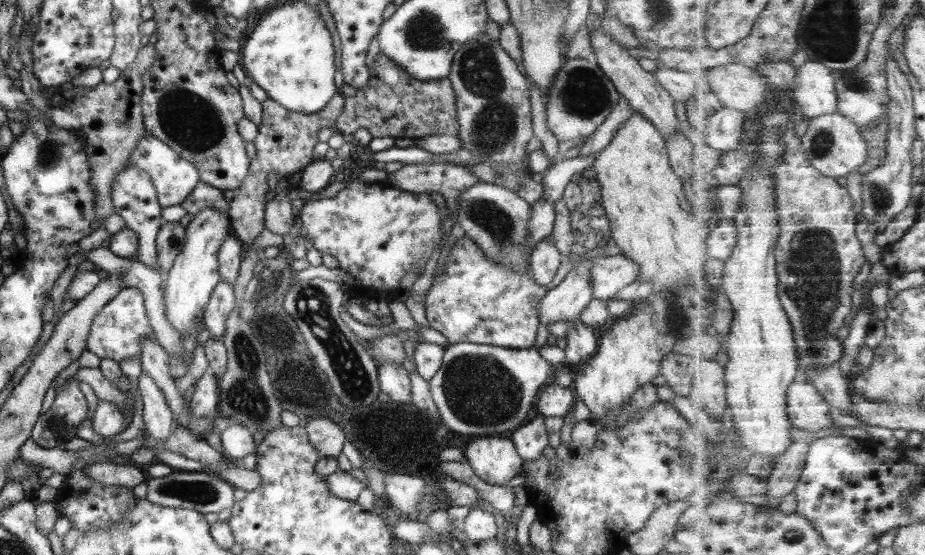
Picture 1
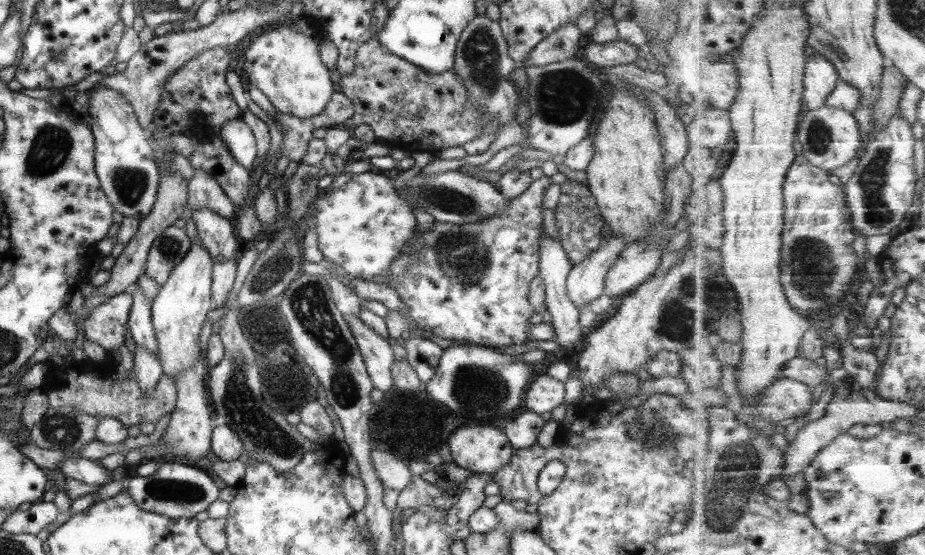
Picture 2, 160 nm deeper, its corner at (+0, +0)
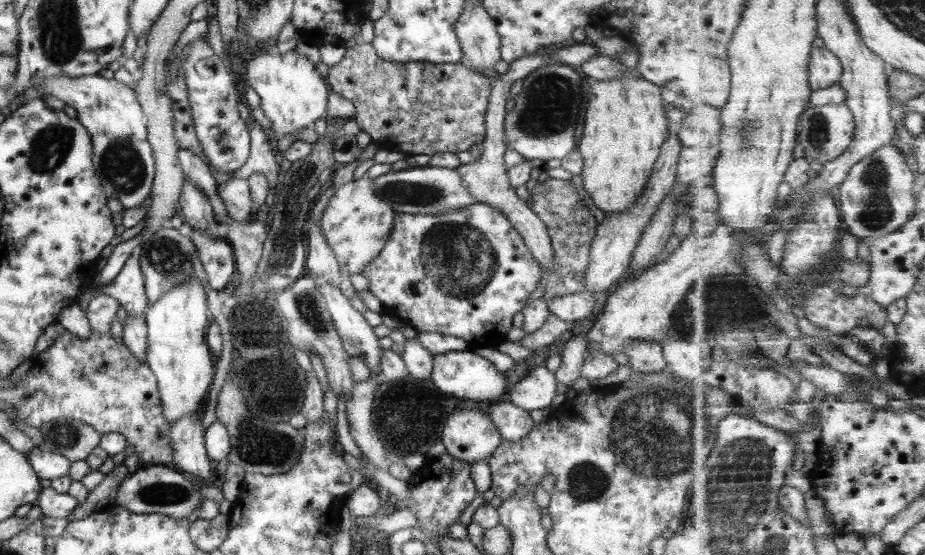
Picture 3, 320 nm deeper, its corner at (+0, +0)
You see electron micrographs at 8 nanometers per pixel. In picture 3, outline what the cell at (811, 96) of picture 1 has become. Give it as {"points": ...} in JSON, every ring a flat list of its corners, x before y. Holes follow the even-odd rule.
{"points":[[825,47,813,48,809,63,809,82,812,90,821,90,839,84,844,74,841,59]]}

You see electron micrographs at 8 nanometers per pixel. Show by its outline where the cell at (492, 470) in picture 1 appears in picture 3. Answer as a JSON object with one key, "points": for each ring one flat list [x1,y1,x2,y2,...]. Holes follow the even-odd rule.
{"points":[[459,406,446,416,440,441,445,453,469,466,487,460,502,441,484,408]]}

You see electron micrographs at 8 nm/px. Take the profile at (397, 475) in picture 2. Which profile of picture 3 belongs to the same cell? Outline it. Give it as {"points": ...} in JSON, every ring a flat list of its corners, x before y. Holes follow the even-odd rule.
{"points":[[371,371,368,378,355,383,346,402,345,412,349,434,359,451,365,454,373,468,387,472,390,462,384,458,383,446,369,416,374,390,380,381,378,372]]}

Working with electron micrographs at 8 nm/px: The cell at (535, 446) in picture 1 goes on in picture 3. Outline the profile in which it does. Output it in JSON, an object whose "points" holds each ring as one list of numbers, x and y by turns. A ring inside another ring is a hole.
{"points":[[495,401,485,406,484,409,502,440,519,440,534,425,528,412,509,401]]}

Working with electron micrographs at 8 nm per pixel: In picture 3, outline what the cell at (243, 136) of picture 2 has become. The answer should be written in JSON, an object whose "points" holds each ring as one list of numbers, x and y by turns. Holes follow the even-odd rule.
{"points":[[203,38,189,42,187,58,182,60,177,71,184,78,195,136,206,164,216,172,233,172,247,160,250,136,245,122,239,118,238,94,229,69,207,44,203,44]]}

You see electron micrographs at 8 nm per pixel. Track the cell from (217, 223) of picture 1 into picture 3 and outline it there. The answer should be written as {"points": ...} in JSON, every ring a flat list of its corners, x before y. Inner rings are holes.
{"points":[[194,276,178,286,169,289,169,292,160,296,153,304,145,305,142,316,146,322,146,365,156,378,156,387,162,410,162,417,169,425,178,418,198,410,201,399,211,388,213,376,213,356,206,343,206,328,211,316,205,302,203,287]]}

